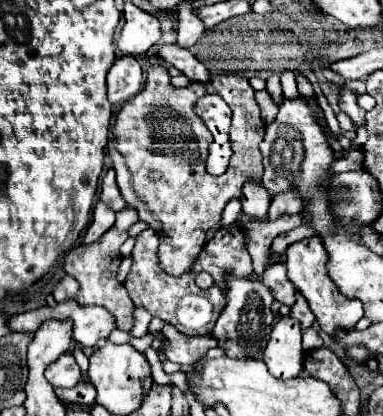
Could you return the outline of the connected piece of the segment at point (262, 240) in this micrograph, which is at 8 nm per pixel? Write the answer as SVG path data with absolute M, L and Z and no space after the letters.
M283 215L273 223L267 223L267 221L263 221L263 223L239 221L239 227L241 227L241 231L245 233L245 239L247 239L247 249L249 249L251 259L253 259L253 271L257 275L261 275L263 269L267 267L269 249L271 249L273 239L279 233L295 229L301 223L303 223L301 215Z

